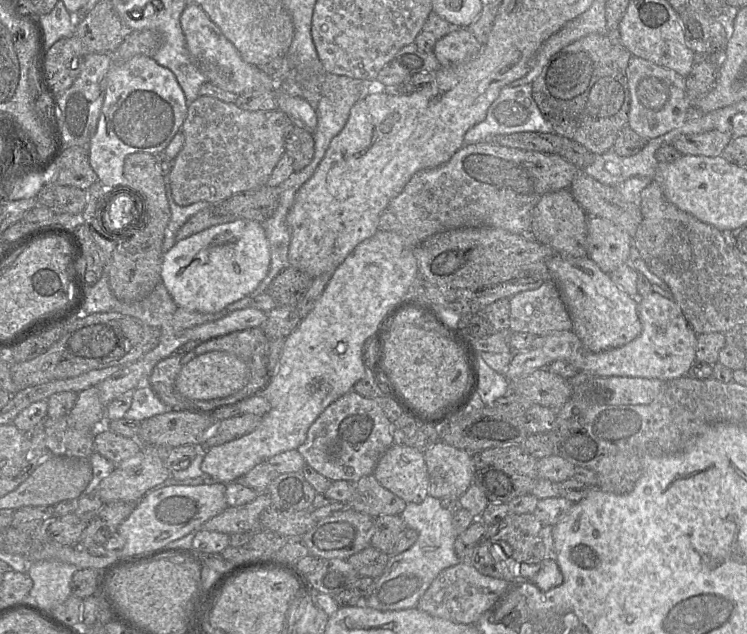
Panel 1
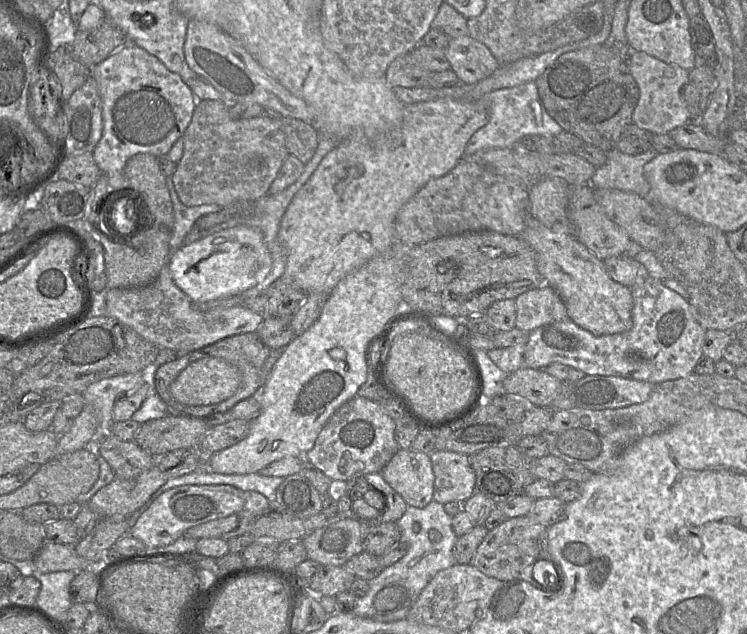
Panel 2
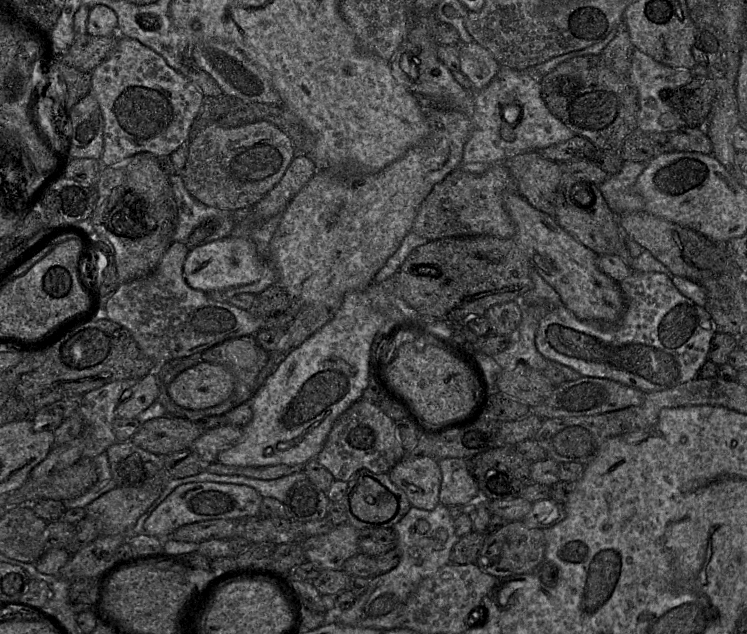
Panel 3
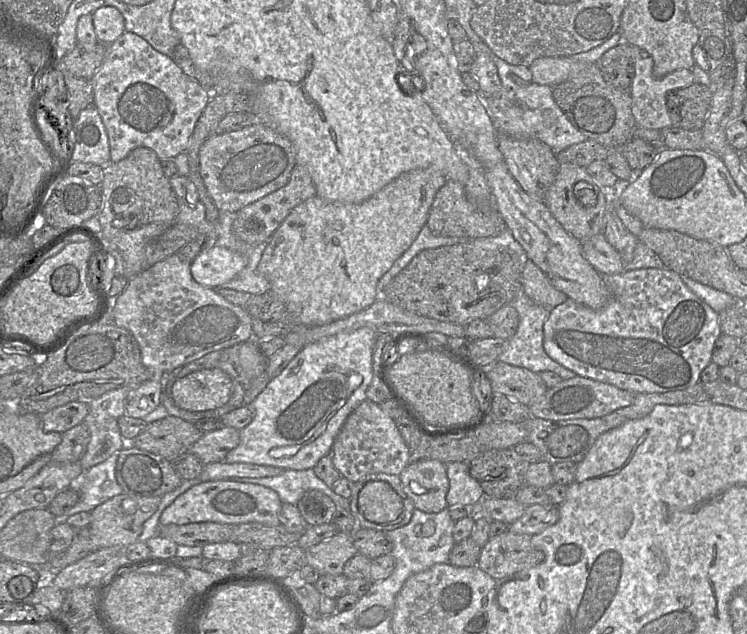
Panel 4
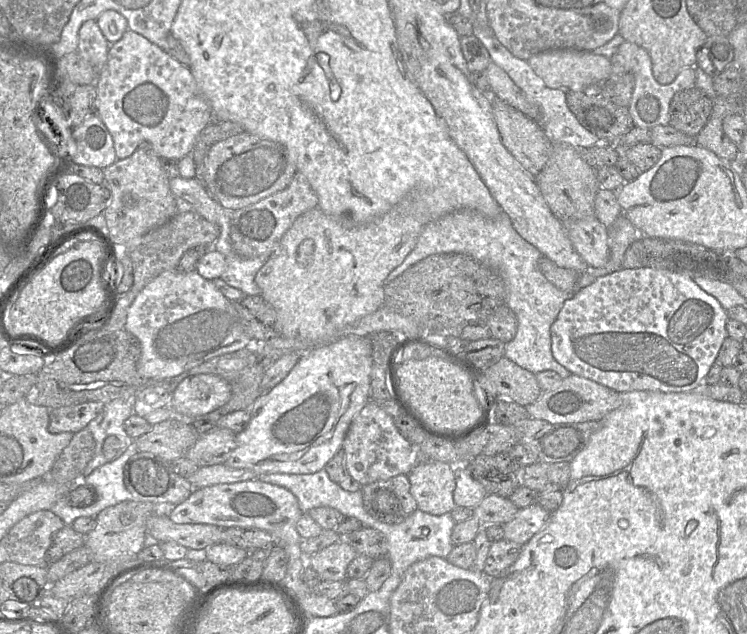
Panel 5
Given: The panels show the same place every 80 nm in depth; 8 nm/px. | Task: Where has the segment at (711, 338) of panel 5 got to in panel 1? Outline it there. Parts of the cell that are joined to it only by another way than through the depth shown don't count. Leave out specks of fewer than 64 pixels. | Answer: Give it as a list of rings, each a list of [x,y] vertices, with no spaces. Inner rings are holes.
[[[652,292],[638,299],[638,314],[642,324],[641,334],[624,346],[600,353],[587,350],[573,331],[538,336],[530,349],[514,352],[505,377],[509,381],[517,381],[536,370],[547,368],[557,360],[569,362],[579,372],[587,373],[590,377],[639,377],[672,381],[685,376],[696,361],[698,335],[688,324],[677,303]]]

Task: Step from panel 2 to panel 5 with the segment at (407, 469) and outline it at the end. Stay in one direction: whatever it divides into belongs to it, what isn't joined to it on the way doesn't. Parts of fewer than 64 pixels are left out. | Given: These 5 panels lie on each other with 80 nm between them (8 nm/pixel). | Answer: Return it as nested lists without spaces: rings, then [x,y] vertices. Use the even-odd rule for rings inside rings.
[[[437,460],[414,467],[407,475],[410,494],[416,501],[418,510],[439,516],[450,513],[455,507],[454,465]]]

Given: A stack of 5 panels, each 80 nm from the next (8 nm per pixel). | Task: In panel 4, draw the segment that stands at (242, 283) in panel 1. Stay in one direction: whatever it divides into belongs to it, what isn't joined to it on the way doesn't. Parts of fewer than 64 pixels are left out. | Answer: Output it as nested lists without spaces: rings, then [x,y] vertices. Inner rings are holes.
[[[221,246],[202,251],[191,263],[194,281],[207,288],[217,288],[234,279],[246,266],[246,258]]]

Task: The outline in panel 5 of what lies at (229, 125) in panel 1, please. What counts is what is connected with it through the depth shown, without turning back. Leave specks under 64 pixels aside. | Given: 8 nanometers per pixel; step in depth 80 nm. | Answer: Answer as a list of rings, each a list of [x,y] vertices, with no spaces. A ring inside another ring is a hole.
[[[243,131],[211,145],[205,156],[205,188],[222,207],[239,210],[285,189],[296,173],[288,149]]]

